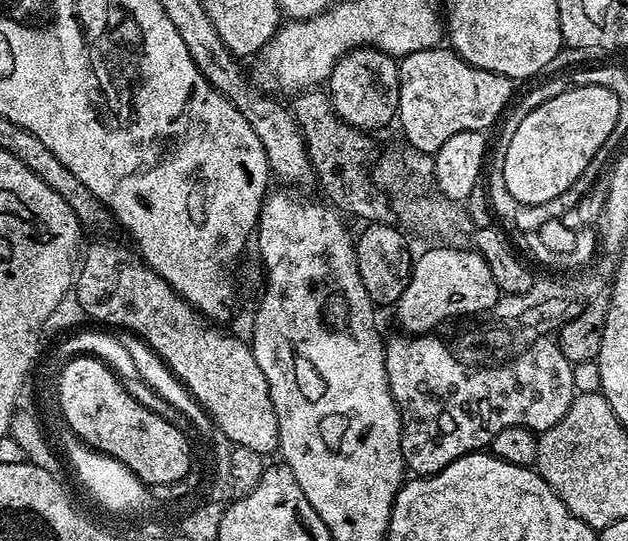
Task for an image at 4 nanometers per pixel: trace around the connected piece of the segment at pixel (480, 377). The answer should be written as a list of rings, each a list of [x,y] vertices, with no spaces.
[[[400,334],[401,336],[393,336],[384,341],[385,346],[385,369],[389,375],[389,389],[393,395],[393,401],[397,403],[397,412],[401,416],[401,449],[403,450],[403,458],[405,459],[406,469],[410,473],[417,476],[433,476],[439,470],[443,470],[451,462],[455,462],[459,458],[463,458],[469,452],[479,452],[488,449],[492,445],[495,434],[499,434],[499,430],[507,430],[507,426],[519,426],[522,424],[524,428],[530,428],[532,432],[543,433],[551,426],[555,426],[559,422],[559,418],[563,418],[563,414],[567,414],[567,410],[571,406],[575,391],[572,384],[573,365],[561,352],[561,347],[557,345],[556,339],[553,338],[537,338],[530,348],[525,348],[518,354],[514,360],[509,360],[506,364],[501,364],[498,368],[494,366],[470,366],[461,361],[457,357],[456,351],[452,347],[449,348],[443,341],[437,337],[437,334]]]

